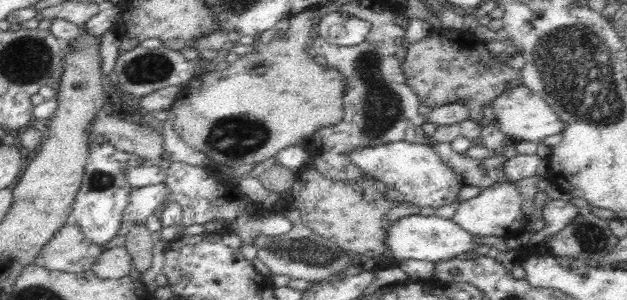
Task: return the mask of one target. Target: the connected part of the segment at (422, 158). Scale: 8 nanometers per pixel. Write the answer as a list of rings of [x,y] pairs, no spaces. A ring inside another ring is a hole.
[[[407,139],[381,143],[375,147],[359,147],[347,153],[349,161],[355,163],[366,174],[382,181],[391,191],[386,191],[389,197],[395,197],[393,201],[406,201],[407,203],[421,207],[439,208],[443,205],[451,205],[457,201],[457,195],[463,184],[453,171],[445,163],[429,144],[421,144]]]

